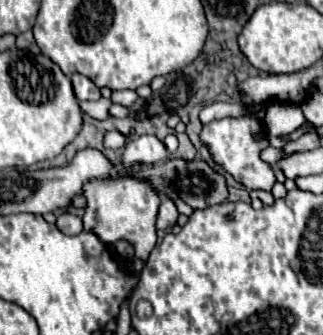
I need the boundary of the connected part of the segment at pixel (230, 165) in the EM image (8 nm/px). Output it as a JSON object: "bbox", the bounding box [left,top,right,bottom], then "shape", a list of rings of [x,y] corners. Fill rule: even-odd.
{"bbox":[202,116,276,192],"shape":[[[242,116],[242,118],[224,118],[210,122],[202,128],[202,142],[210,148],[214,160],[224,166],[226,172],[230,172],[244,188],[248,190],[264,190],[270,192],[276,184],[276,176],[270,164],[260,160],[260,150],[266,148],[266,140],[262,138],[262,124],[254,116]]]}

